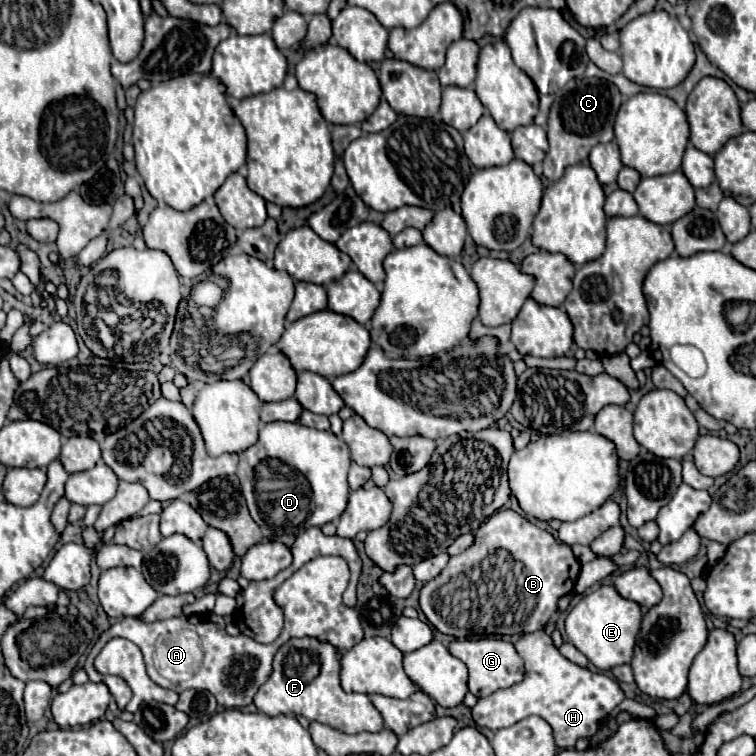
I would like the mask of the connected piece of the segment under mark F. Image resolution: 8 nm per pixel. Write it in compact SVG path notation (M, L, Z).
M290 638L278 648L272 660L270 678L258 688L254 706L268 714L300 714L308 720L328 724L346 734L380 732L384 728L382 714L374 708L368 694L344 692L340 686L340 656L330 642L318 638Z

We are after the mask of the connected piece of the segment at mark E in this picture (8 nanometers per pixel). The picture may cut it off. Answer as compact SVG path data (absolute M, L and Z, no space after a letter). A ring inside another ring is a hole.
M600 586L586 594L566 616L566 634L568 640L598 668L610 670L618 664L630 664L634 654L634 644L640 632L642 612L640 606L622 598L614 586Z

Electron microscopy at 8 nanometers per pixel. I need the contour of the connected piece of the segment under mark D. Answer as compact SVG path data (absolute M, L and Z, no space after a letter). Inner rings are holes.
M268 422L262 426L258 442L240 452L236 476L240 478L242 494L254 522L274 536L292 538L310 526L324 526L326 522L338 520L338 516L346 508L346 500L350 494L350 486L346 480L348 466L350 450L346 442L336 438L330 430L308 428L300 422Z

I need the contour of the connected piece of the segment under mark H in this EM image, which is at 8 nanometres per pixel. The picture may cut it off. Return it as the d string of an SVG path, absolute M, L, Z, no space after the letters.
M544 630L522 634L514 646L524 660L524 678L510 688L502 688L486 698L478 698L476 706L472 708L472 716L478 726L498 730L536 714L550 724L556 746L566 750L574 748L578 738L592 738L608 714L624 700L624 692L614 678L594 674L588 668L564 658Z

